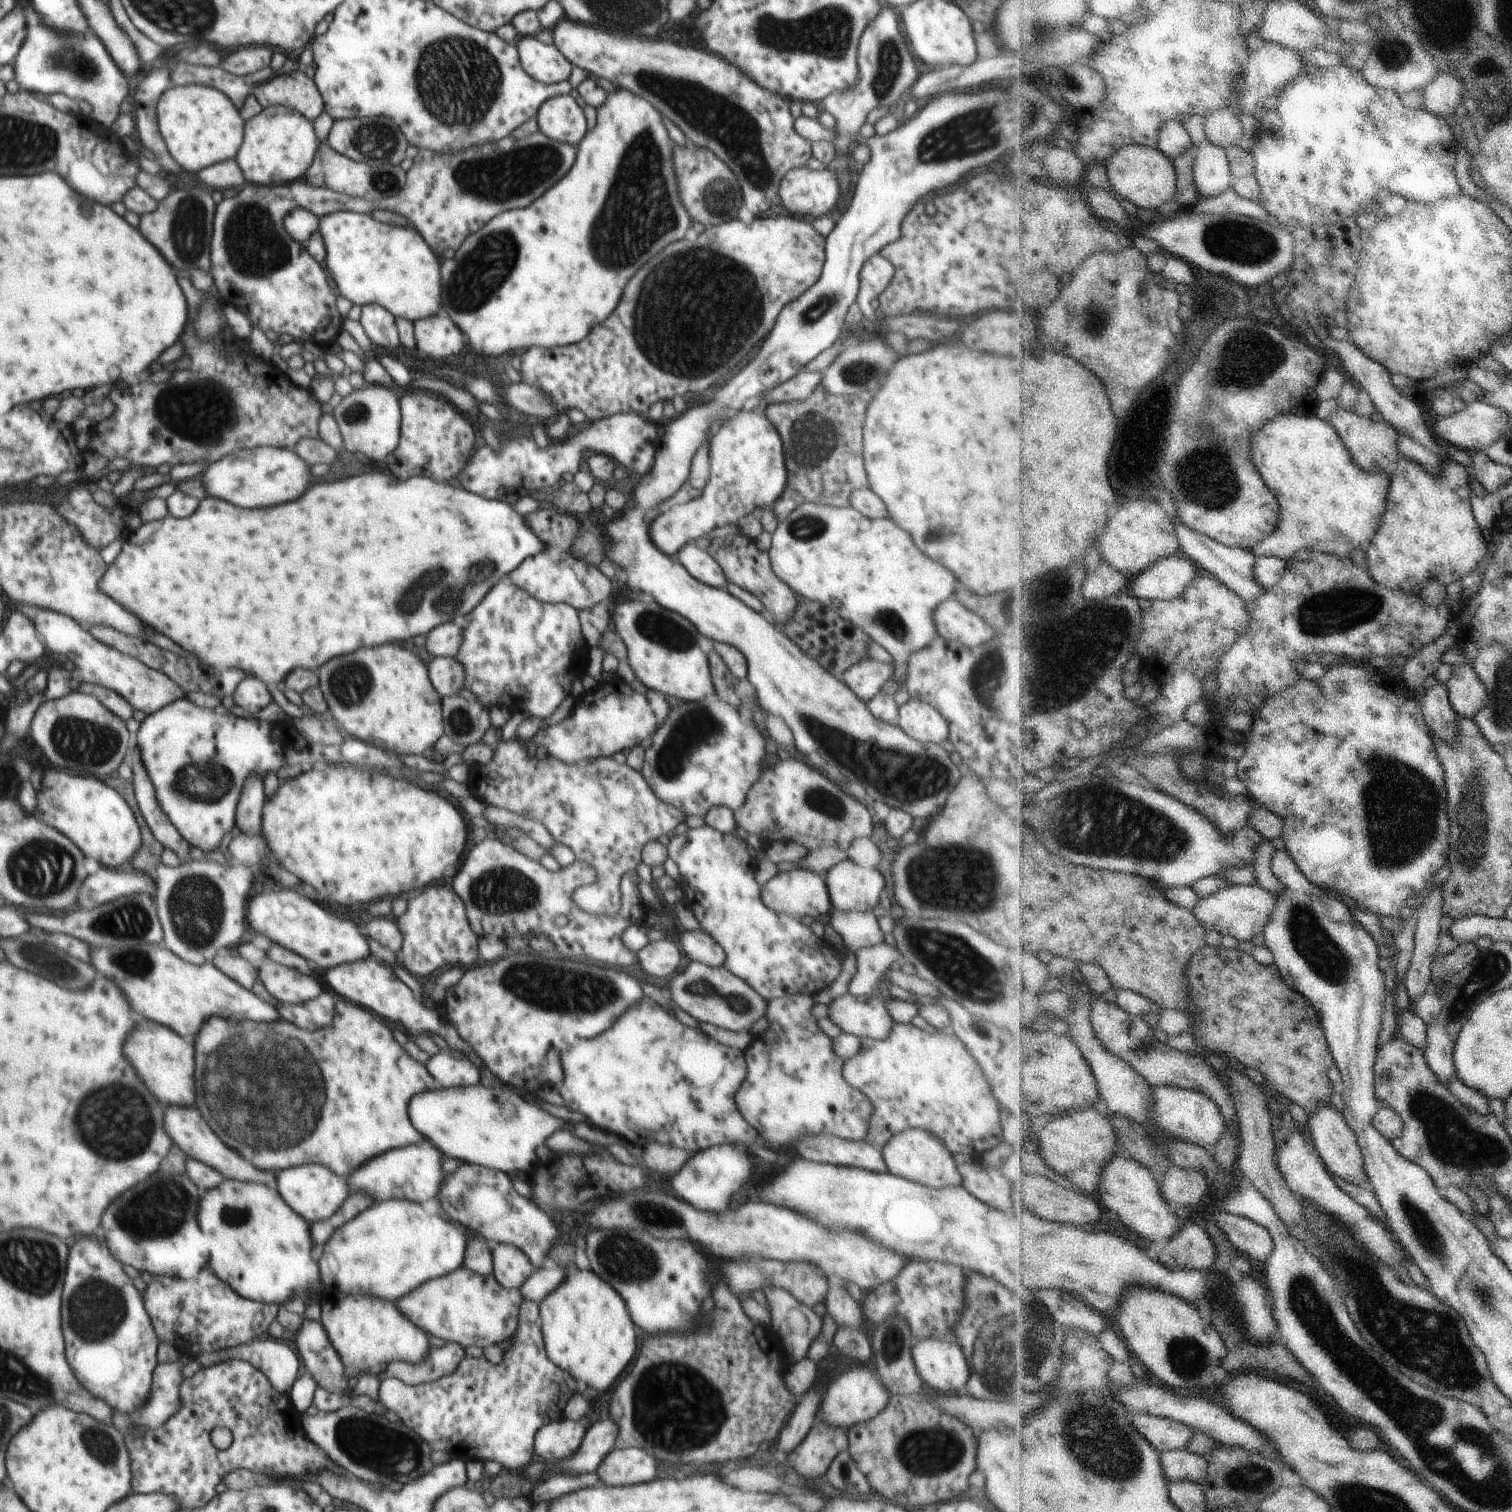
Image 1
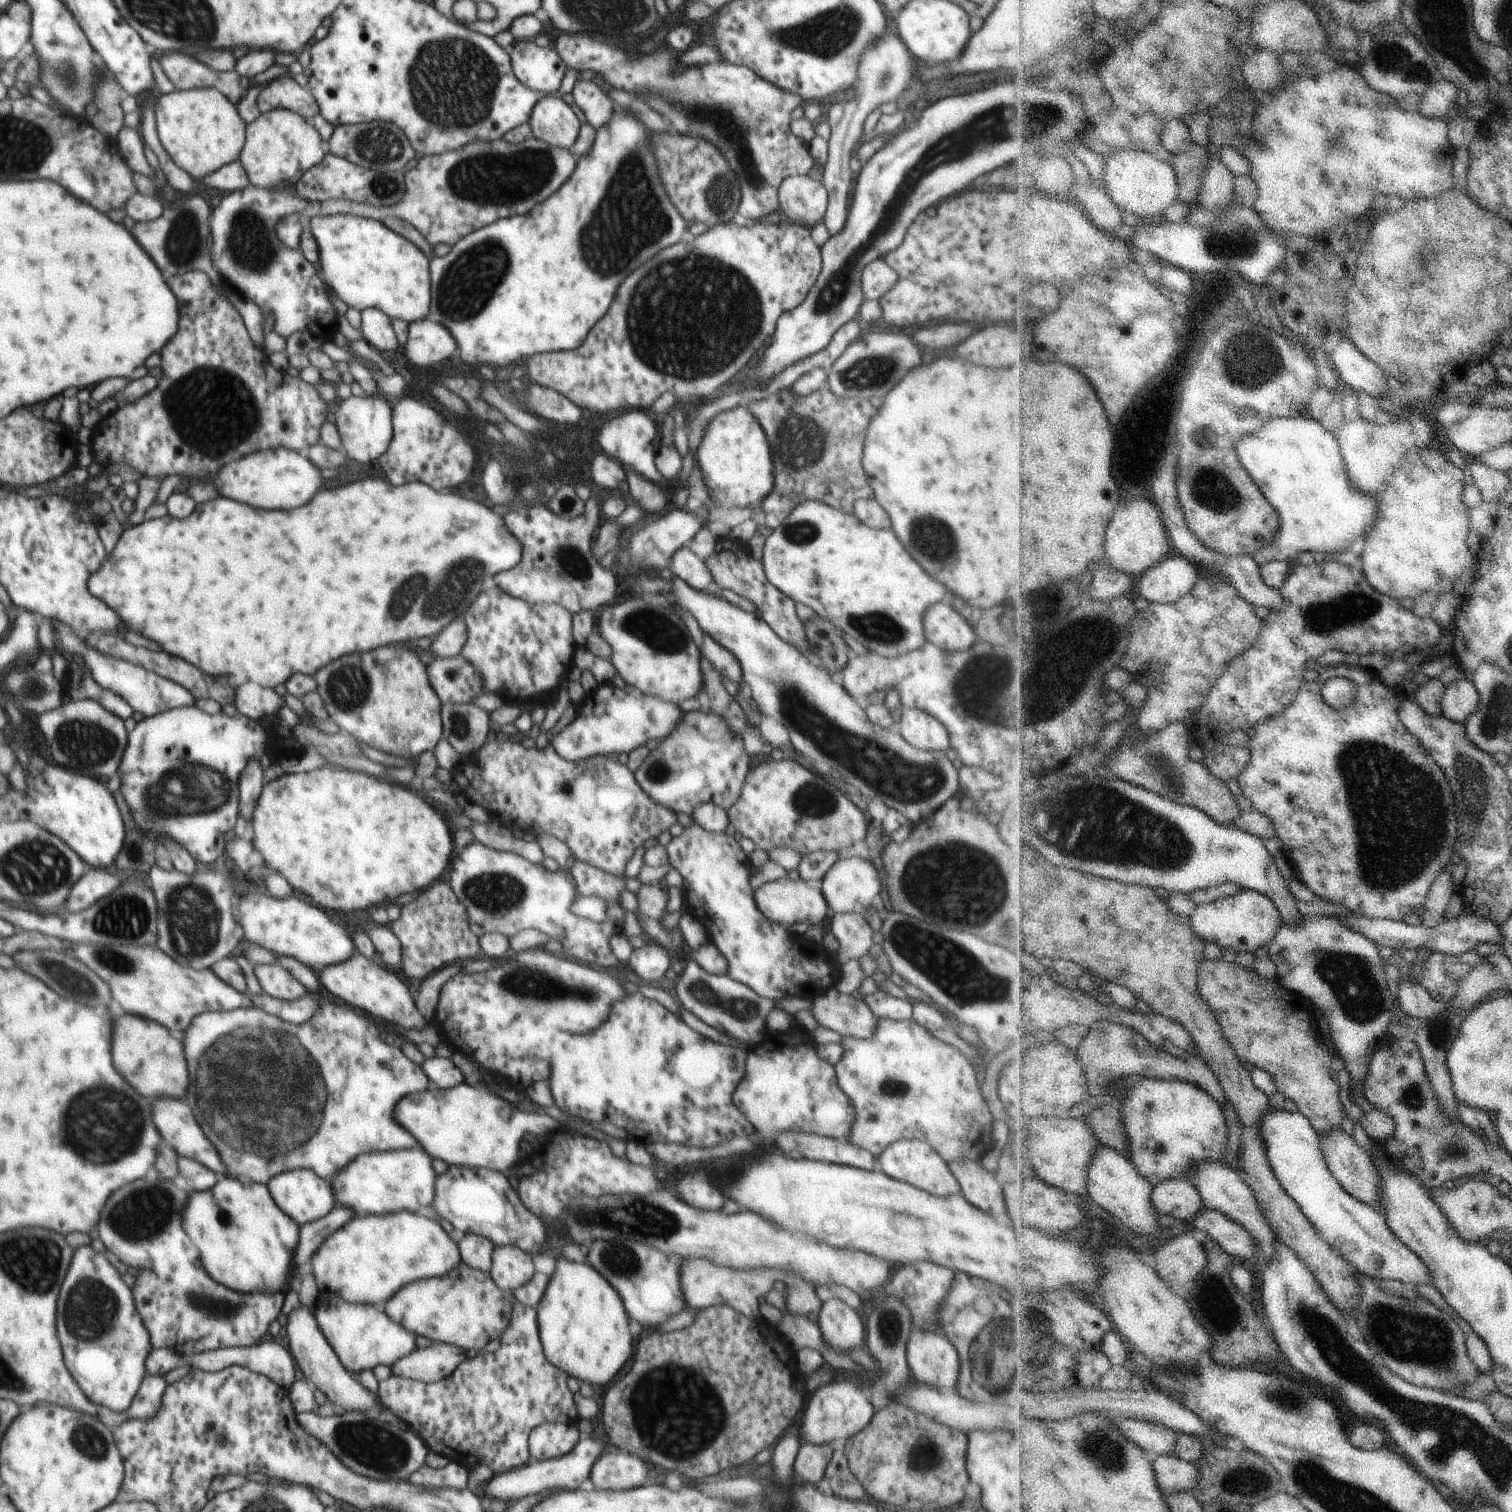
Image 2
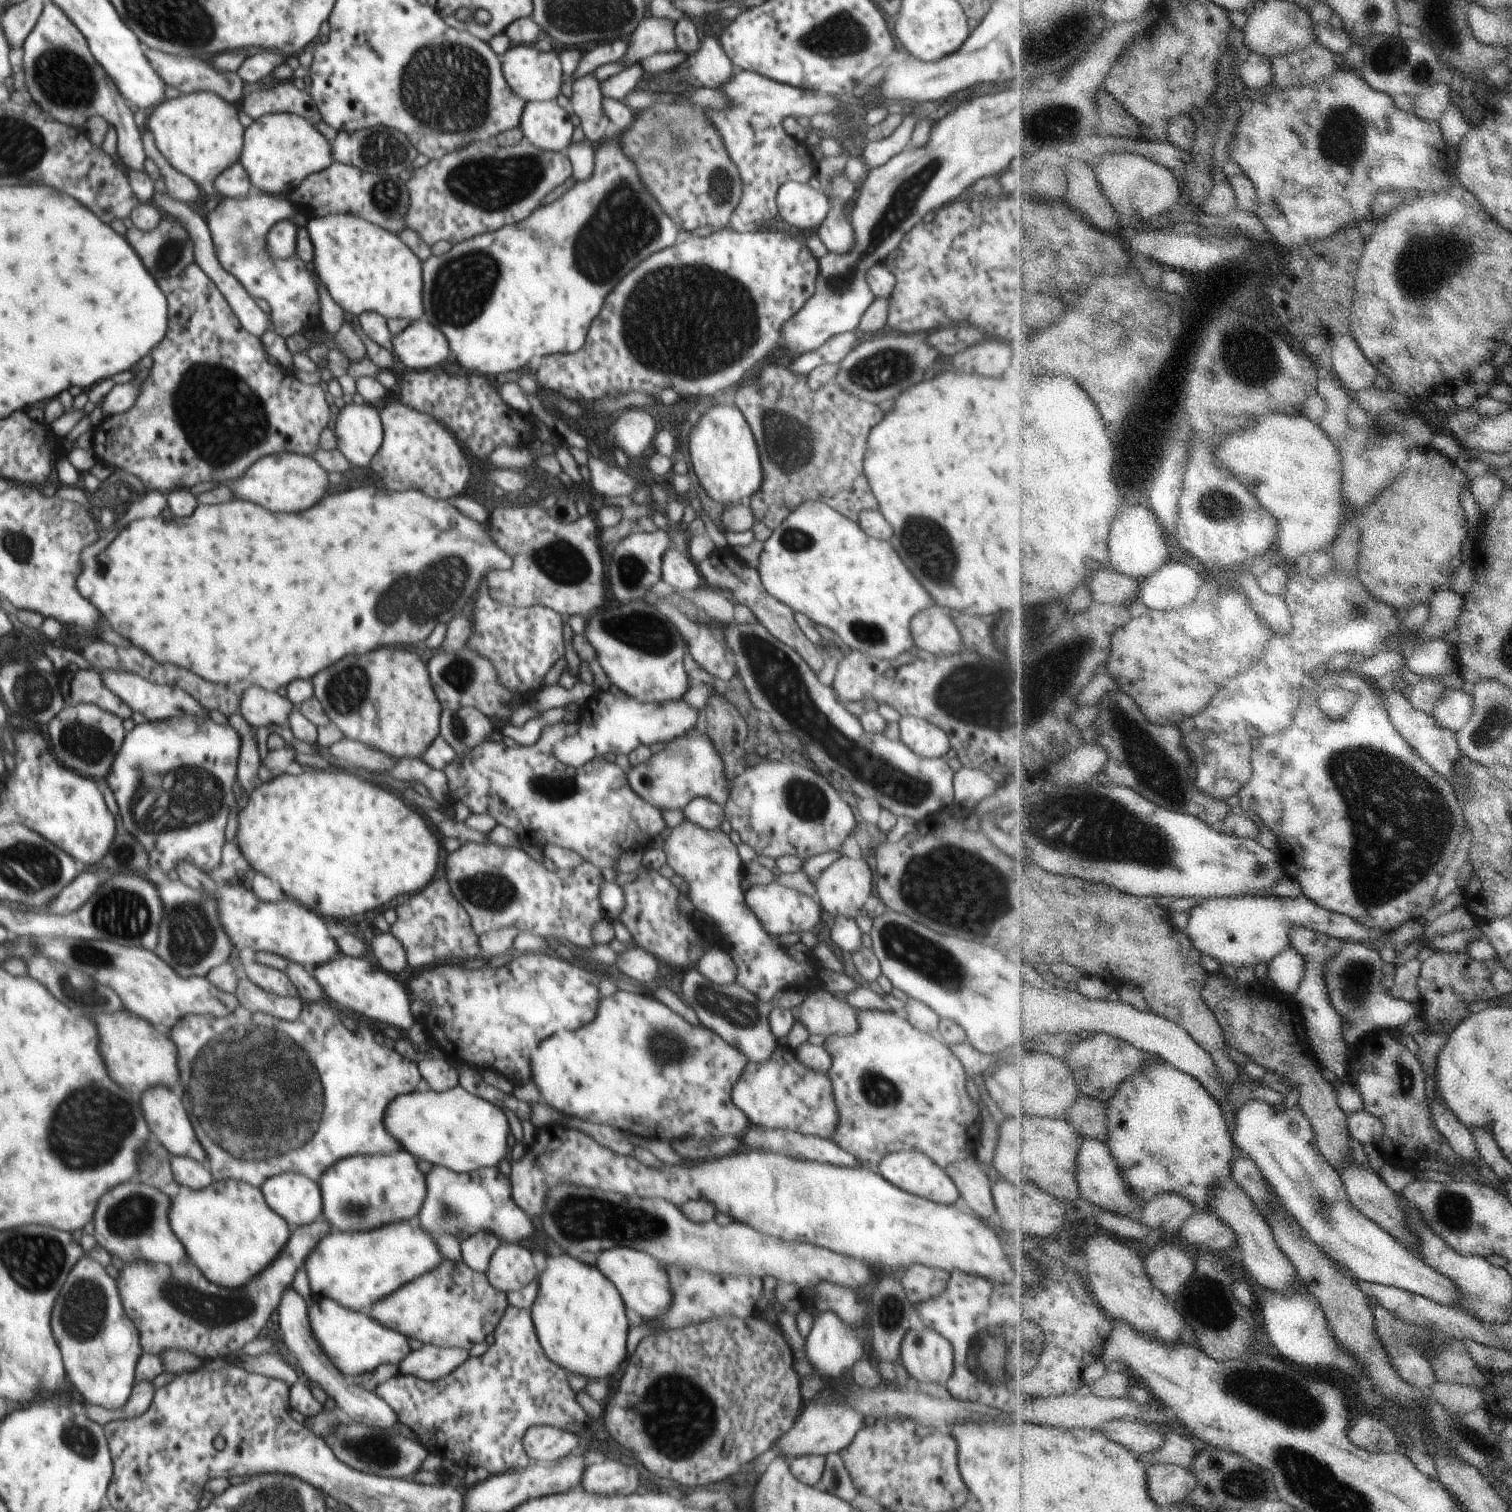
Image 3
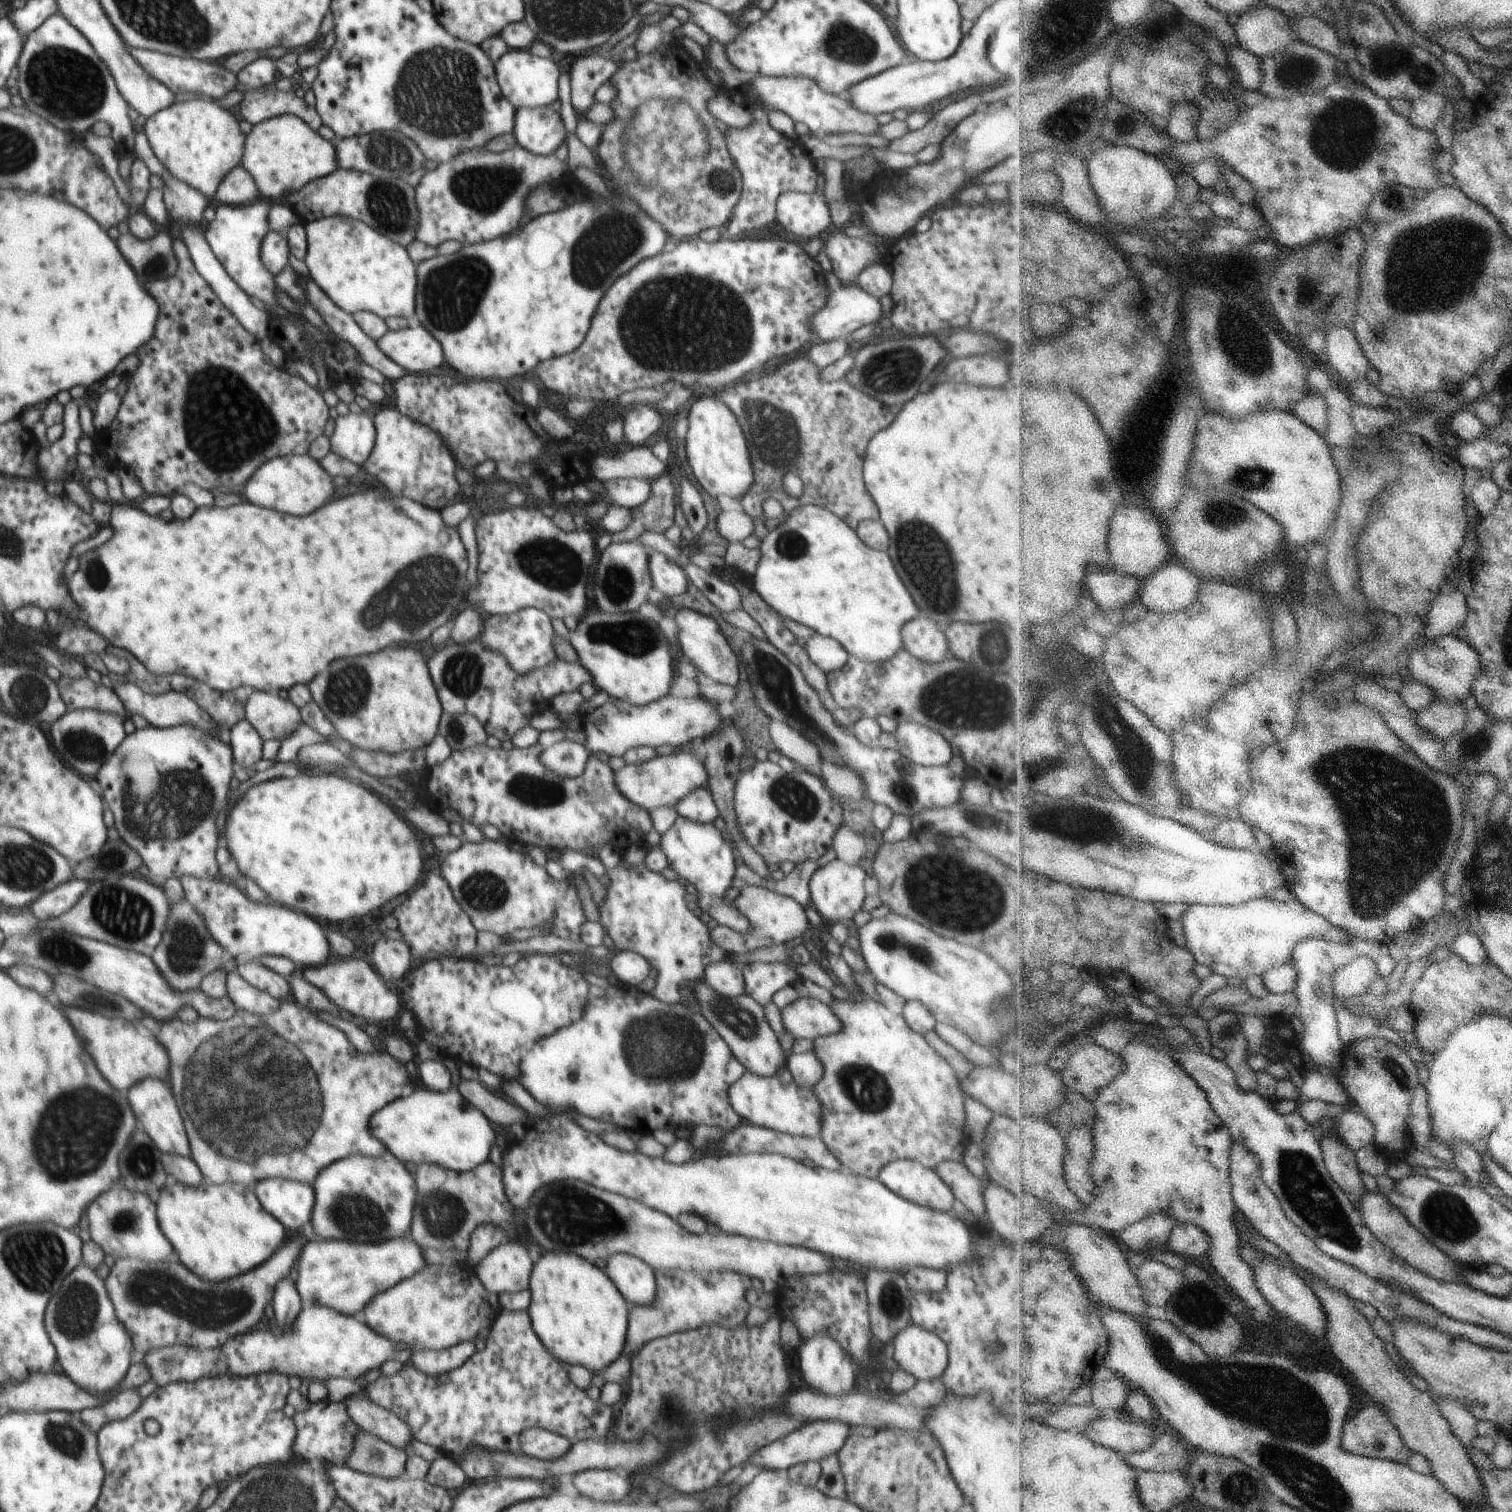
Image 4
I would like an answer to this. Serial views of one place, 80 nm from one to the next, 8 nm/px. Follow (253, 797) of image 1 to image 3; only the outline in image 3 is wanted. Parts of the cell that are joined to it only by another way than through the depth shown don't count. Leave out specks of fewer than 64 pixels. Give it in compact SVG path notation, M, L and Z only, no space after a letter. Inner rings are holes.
M234 713L228 718L228 723L237 730L240 737L239 757L237 762L237 781L241 790L250 792L259 784L258 767L261 765L258 753L256 729L241 715Z

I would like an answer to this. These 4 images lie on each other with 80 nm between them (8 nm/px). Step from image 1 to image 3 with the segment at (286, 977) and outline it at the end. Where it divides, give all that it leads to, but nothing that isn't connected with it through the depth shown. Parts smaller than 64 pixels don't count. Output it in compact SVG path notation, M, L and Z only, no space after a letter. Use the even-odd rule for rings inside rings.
M254 961L242 967L247 977L267 993L281 997L296 997L297 988L284 971Z

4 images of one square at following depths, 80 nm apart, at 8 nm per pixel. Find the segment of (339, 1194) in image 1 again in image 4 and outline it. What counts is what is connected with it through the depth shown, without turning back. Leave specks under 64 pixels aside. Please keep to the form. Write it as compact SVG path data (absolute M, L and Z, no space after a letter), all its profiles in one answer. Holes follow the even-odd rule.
M278 1177L265 1178L255 1184L256 1198L268 1214L271 1214L286 1230L298 1230L311 1221L314 1208L314 1189L298 1181Z

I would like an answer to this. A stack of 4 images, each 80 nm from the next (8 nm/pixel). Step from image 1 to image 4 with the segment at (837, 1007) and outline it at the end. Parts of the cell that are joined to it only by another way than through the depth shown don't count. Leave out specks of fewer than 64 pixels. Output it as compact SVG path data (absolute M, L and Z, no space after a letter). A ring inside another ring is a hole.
M800 998L781 1008L781 1019L784 1034L792 1034L794 1038L825 1037L839 1031L841 1022L833 1013L830 1004Z

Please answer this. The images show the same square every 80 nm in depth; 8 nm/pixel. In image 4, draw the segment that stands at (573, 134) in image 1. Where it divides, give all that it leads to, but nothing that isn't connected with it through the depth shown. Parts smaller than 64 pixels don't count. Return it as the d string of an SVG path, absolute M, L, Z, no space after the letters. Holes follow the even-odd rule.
M553 107L516 110L513 135L518 147L535 155L554 153L564 142L565 129Z

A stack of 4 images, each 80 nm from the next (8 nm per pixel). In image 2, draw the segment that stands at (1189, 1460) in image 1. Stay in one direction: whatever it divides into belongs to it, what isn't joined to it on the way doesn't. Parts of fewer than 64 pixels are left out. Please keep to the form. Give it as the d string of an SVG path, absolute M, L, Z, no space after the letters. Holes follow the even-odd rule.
M1175 1454L1161 1455L1155 1463L1157 1479L1164 1498L1180 1493L1190 1493L1202 1482L1203 1470Z

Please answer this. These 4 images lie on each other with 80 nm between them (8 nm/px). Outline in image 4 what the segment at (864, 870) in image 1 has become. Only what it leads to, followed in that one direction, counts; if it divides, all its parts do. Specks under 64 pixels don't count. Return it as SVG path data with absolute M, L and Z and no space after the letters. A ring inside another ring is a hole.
M836 858L829 863L818 867L808 883L811 905L816 907L821 918L826 920L850 920L858 910L863 908L867 895L866 882L869 880L861 866L847 865Z

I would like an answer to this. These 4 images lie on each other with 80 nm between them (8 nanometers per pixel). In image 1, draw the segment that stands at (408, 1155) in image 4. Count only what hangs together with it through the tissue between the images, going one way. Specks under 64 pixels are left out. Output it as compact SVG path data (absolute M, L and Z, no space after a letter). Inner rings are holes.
M450 1087L442 1090L432 1090L426 1094L420 1094L410 1102L408 1110L410 1122L416 1126L419 1132L430 1141L438 1150L442 1150L444 1158L448 1162L468 1162L468 1164L478 1164L478 1166L488 1166L488 1168L506 1172L512 1176L514 1172L532 1172L533 1164L538 1160L536 1157L536 1146L544 1144L544 1139L559 1130L568 1130L573 1136L589 1141L598 1147L608 1147L609 1145L623 1145L625 1140L620 1138L615 1132L602 1130L587 1123L572 1123L564 1119L551 1116L547 1111L538 1109L526 1103L518 1094L512 1090L500 1090L493 1088L470 1087Z

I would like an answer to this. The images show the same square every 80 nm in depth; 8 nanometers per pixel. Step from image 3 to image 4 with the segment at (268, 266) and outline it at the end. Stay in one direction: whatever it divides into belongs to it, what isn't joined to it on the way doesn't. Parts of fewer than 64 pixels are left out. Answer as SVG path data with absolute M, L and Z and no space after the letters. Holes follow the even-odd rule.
M258 198L250 205L222 205L215 203L215 218L210 223L205 224L205 239L208 241L214 256L220 261L224 270L230 275L230 278L252 298L259 298L265 304L278 305L274 300L274 288L278 288L265 264L262 264L260 254L261 242L265 234L269 231L267 216L269 213L269 204Z

